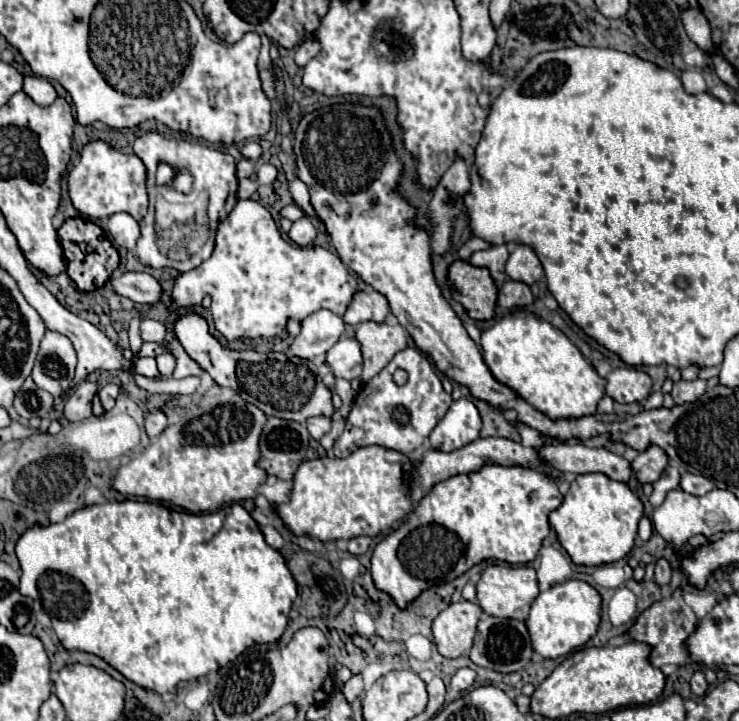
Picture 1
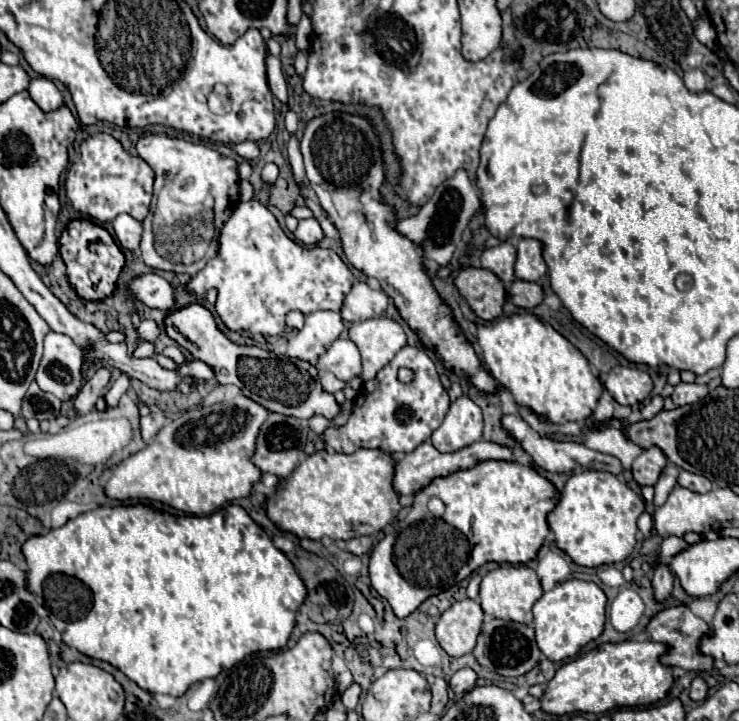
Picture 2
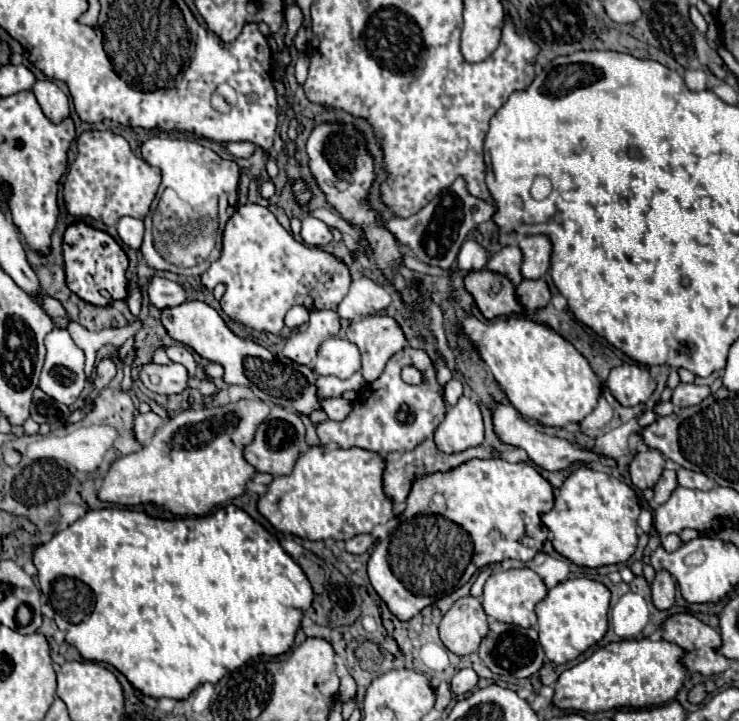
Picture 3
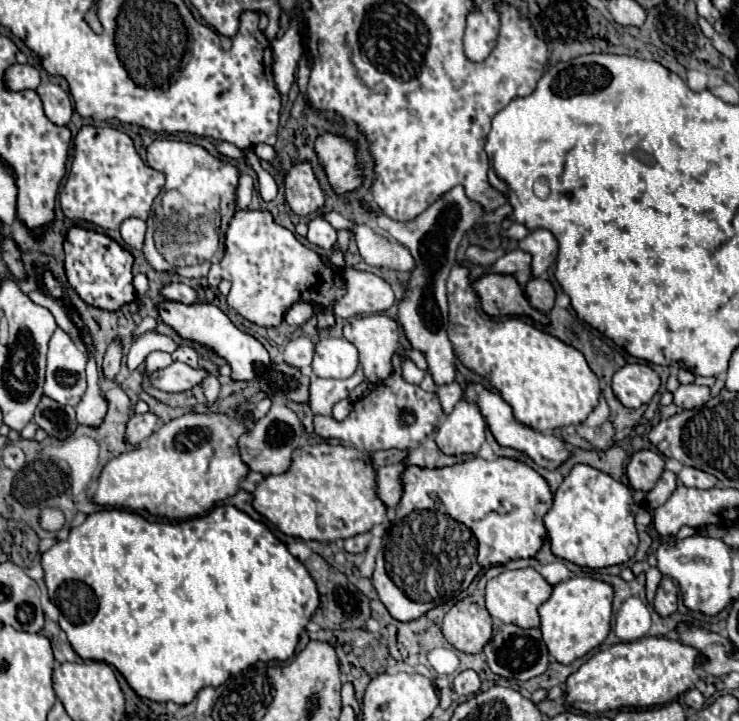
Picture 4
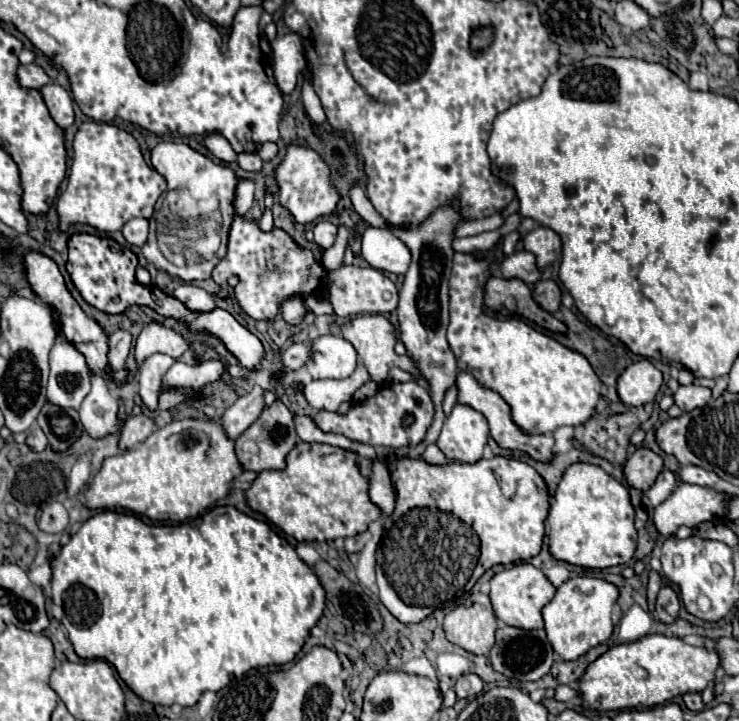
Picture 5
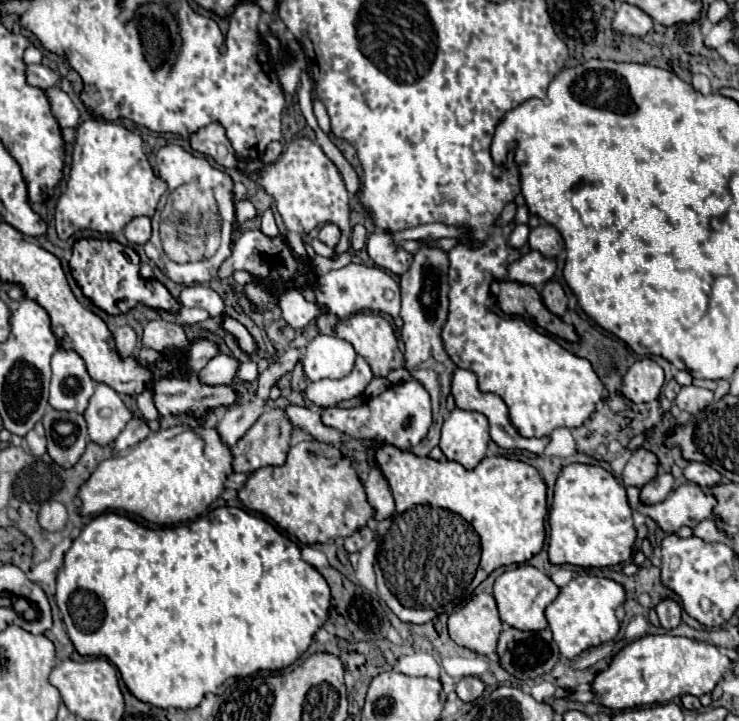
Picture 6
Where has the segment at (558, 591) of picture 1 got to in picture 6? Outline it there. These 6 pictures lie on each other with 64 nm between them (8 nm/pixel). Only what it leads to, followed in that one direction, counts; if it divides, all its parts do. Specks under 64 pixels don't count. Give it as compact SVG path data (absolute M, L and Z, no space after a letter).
M576 576L568 586L560 588L558 598L546 608L546 620L554 634L554 642L560 648L560 654L566 658L574 658L586 648L614 640L620 632L616 608L624 602L624 586L602 576Z

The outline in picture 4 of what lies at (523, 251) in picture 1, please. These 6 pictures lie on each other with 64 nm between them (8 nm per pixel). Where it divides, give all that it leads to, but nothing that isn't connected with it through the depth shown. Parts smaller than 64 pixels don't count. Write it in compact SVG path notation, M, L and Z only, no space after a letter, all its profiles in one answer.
M544 228L528 232L528 236L524 240L520 240L520 248L524 252L532 254L532 274L534 274L534 278L544 274L556 262L556 252L558 252L556 238L552 236L552 232L544 230Z

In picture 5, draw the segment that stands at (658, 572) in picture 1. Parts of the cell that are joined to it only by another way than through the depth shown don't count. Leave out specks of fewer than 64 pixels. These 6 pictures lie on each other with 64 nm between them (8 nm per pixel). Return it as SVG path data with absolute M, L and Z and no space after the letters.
M660 588L660 594L656 598L656 616L664 624L672 624L678 618L680 600L672 588Z

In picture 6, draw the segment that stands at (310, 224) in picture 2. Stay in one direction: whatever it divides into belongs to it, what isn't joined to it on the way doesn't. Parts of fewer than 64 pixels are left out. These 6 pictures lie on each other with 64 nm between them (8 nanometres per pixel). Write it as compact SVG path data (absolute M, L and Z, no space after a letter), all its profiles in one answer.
M326 224L322 230L320 230L320 240L326 244L326 246L336 246L338 242L340 242L340 236L342 236L342 232L340 232L340 228L336 226L336 224Z

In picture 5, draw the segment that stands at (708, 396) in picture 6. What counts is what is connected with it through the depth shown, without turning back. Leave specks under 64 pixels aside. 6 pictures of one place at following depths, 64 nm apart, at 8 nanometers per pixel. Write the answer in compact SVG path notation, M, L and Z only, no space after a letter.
M680 386L674 394L674 402L676 406L680 406L684 412L692 412L694 408L702 408L708 400L710 400L710 390L702 388L702 386Z

